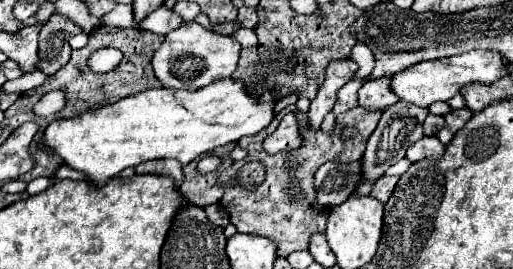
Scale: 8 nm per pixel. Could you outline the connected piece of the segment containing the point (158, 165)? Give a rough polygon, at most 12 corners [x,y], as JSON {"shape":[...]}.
{"shape":[[149,160],[135,166],[137,174],[171,176],[177,186],[183,180],[181,162]]}

